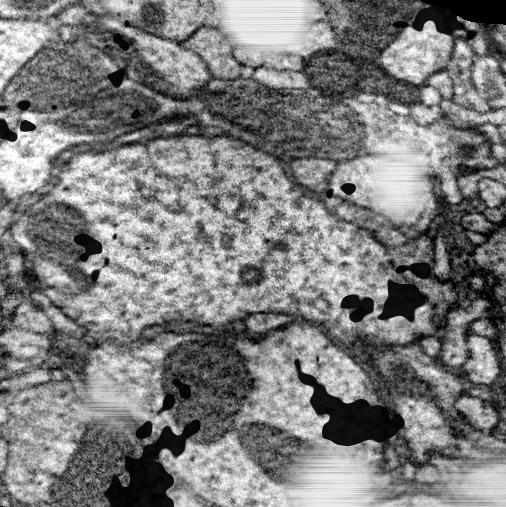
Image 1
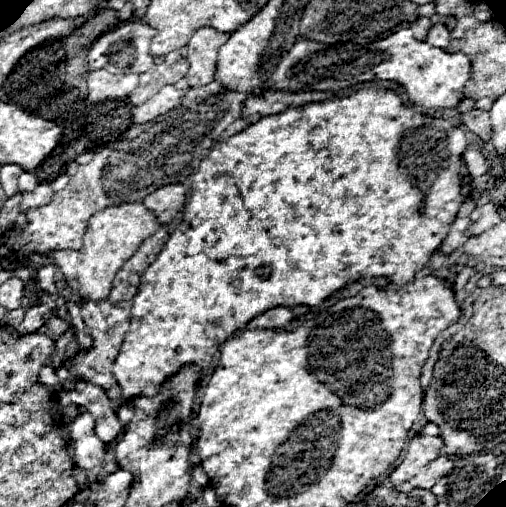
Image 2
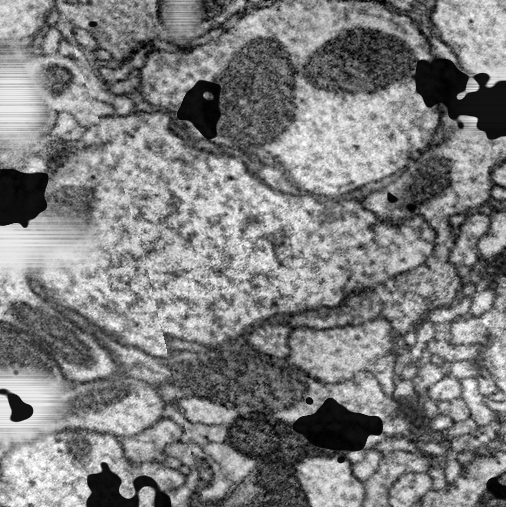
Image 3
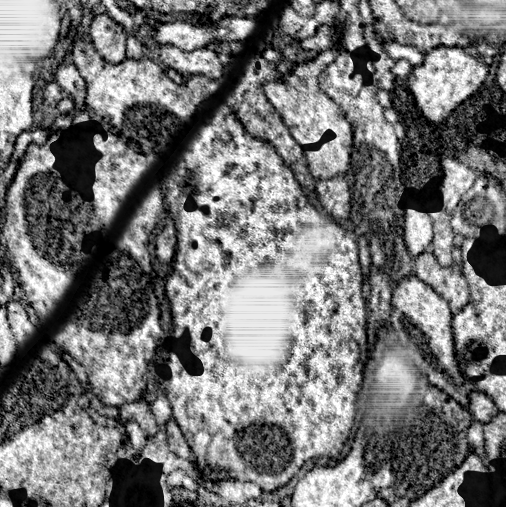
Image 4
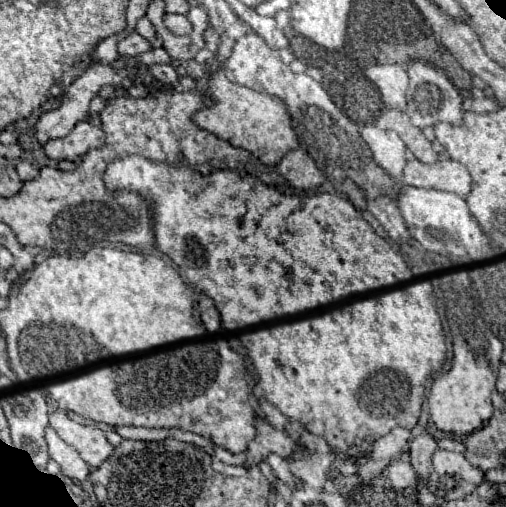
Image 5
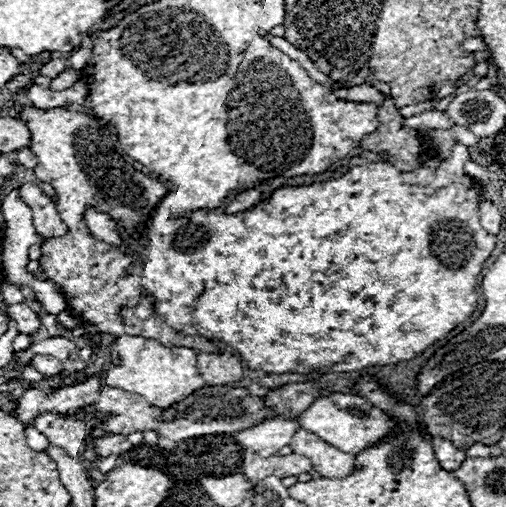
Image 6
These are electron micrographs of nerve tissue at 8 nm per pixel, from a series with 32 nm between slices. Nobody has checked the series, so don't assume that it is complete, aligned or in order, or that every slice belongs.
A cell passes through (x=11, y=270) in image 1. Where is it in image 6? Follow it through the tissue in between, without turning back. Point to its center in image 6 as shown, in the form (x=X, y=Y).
(x=491, y=219)

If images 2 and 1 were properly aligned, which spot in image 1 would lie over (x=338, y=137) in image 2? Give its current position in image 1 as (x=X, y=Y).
(x=127, y=182)

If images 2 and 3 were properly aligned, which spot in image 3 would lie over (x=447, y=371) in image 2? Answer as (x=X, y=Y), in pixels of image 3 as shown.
(x=198, y=20)

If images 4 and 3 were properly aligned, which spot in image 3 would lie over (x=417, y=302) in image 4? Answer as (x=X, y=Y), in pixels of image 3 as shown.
(x=143, y=409)

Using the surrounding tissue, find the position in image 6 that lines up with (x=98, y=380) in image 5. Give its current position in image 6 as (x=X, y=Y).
(x=241, y=33)

